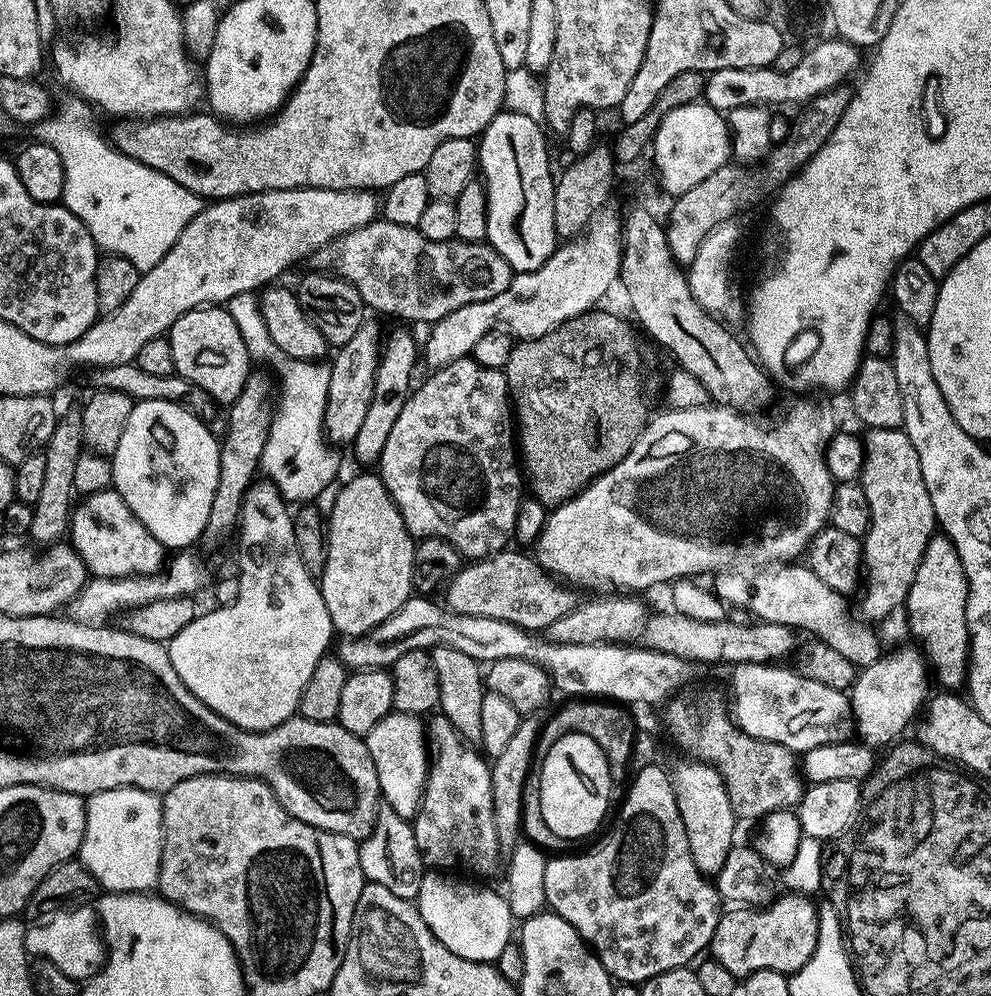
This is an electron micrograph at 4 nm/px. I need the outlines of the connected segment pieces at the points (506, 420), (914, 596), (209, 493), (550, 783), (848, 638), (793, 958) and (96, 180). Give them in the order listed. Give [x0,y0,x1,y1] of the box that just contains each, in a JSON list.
[[378,358,522,561],[908,534,968,690],[110,400,220,550],[538,734,614,841],[714,562,882,669],[711,895,820,978],[50,120,201,274]]

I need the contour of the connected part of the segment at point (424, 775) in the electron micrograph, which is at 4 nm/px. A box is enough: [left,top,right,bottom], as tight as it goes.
[366,712,430,818]

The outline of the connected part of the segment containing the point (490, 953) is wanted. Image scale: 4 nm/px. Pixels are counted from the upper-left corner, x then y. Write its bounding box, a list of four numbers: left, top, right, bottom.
[416,870,514,963]

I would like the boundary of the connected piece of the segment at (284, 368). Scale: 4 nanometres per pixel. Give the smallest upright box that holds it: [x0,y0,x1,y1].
[226,292,340,502]

